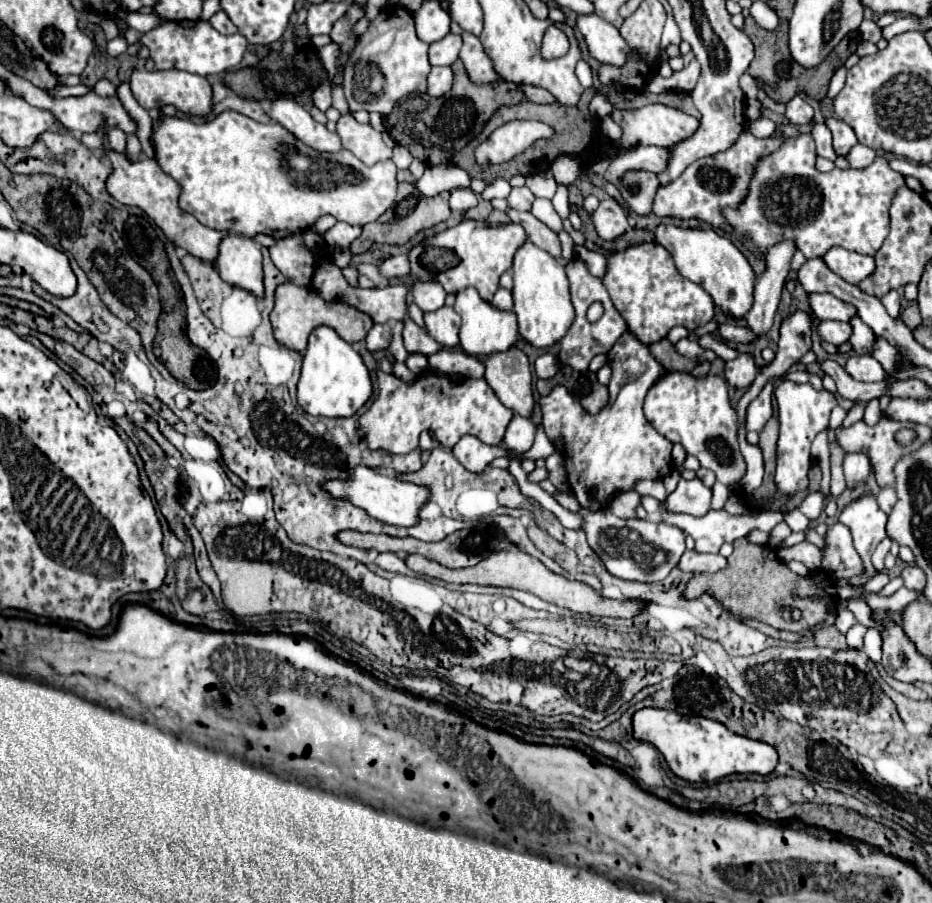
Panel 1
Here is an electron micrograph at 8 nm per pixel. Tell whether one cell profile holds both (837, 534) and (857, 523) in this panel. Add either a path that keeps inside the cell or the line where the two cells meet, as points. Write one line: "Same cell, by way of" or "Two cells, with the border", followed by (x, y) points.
Two cells, with the border (837, 520), (850, 530), (854, 547), (862, 558), (865, 567), (863, 575), (849, 578)

